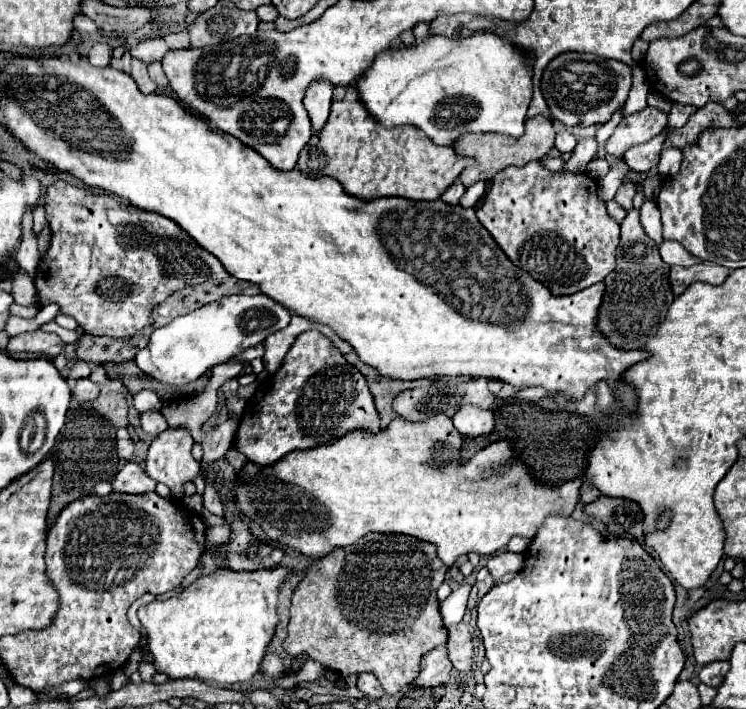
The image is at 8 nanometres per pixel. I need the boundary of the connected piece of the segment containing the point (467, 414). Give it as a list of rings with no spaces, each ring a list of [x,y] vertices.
[[[465,405],[453,415],[453,425],[465,437],[479,437],[493,431],[495,417],[493,411],[483,411],[473,405]]]

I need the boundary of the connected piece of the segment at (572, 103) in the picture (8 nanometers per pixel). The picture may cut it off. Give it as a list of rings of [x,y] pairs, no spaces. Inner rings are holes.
[[[563,53],[555,57],[547,65],[541,81],[541,91],[551,109],[553,119],[559,119],[569,127],[607,123],[613,111],[625,105],[629,89],[631,89],[629,65],[589,53]]]

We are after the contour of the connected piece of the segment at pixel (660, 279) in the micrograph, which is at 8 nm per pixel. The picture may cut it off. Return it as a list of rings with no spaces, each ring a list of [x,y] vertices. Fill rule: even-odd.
[[[631,209],[621,223],[621,241],[617,247],[617,267],[605,277],[605,295],[597,315],[597,331],[617,349],[641,349],[647,335],[655,333],[675,295],[669,285],[669,265],[661,261],[659,247],[643,231],[639,211]]]

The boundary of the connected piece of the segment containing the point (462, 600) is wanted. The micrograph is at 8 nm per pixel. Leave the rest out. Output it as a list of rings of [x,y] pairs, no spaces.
[[[461,583],[445,601],[441,601],[441,617],[443,623],[449,627],[453,623],[459,623],[467,611],[467,599],[469,599],[471,583]]]

